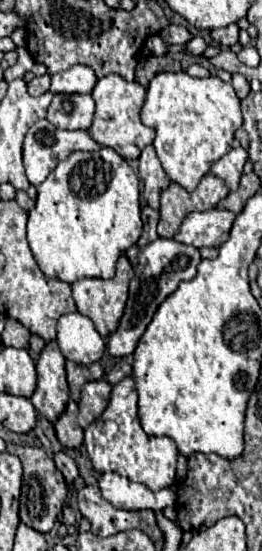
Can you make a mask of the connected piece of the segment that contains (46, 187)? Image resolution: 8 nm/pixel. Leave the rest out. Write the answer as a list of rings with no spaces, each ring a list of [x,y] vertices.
[[[102,148],[98,152],[74,152],[62,160],[36,189],[36,204],[28,212],[28,244],[40,270],[48,278],[68,284],[80,278],[112,278],[116,260],[132,244],[136,244],[142,234],[140,180],[128,162],[112,148]]]

